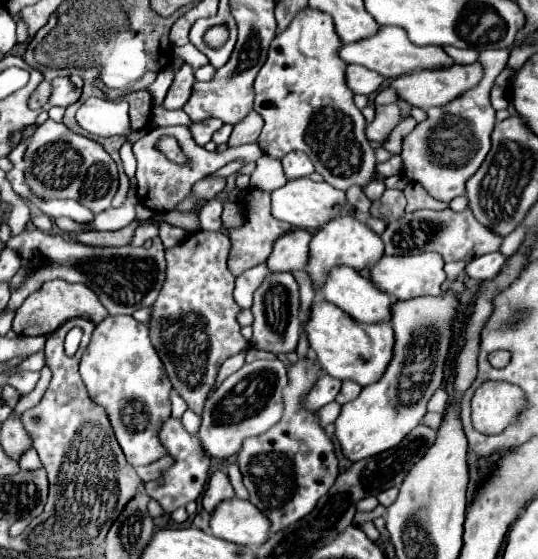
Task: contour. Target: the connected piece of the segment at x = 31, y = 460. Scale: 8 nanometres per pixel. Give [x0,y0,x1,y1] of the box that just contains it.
[19,448,42,470]

